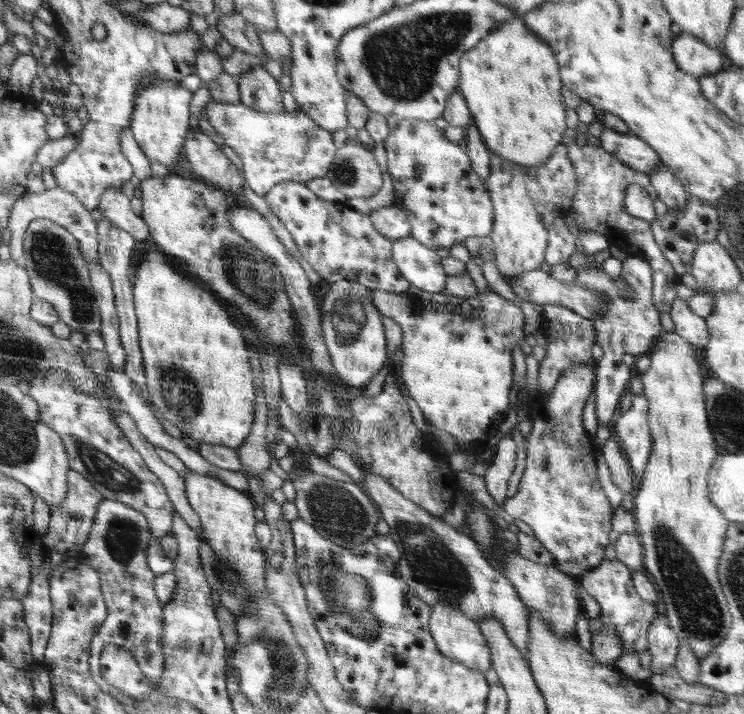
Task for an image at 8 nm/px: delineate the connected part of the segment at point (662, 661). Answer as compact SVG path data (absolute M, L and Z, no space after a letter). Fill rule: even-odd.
M656 615L648 627L647 649L652 656L650 673L661 674L668 666L674 666L678 653L679 639L672 631L665 615Z

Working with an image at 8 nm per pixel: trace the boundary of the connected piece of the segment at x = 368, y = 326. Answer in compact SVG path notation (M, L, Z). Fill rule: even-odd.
M336 281L324 289L322 336L337 378L347 389L362 390L362 386L366 386L380 372L387 360L383 314L373 306L373 289L358 282Z

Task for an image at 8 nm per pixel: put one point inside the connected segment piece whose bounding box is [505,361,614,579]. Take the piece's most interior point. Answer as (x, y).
(559, 496)

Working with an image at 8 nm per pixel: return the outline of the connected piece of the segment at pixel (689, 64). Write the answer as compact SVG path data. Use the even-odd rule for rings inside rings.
M681 32L676 35L670 50L680 70L697 77L712 76L724 66L720 48L714 49L692 34Z

